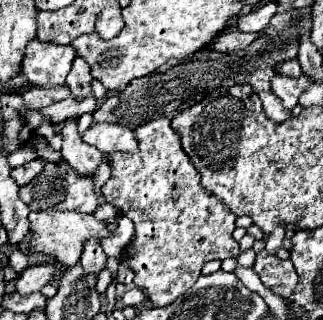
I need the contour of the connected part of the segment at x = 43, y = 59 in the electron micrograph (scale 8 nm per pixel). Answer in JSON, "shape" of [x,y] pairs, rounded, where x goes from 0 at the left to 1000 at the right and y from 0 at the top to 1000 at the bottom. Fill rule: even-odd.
{"shape":[[[105,122],[80,147],[68,228],[111,272],[173,272],[198,266],[198,247],[235,184],[235,159],[217,141],[124,134]]]}

